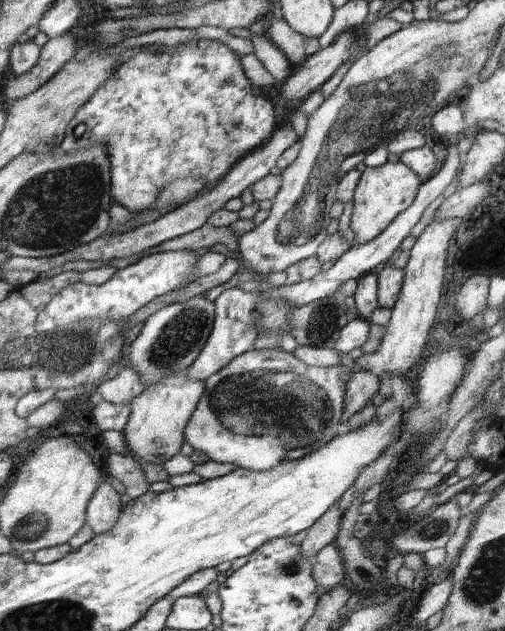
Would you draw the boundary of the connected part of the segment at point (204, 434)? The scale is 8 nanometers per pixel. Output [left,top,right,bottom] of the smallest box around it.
[186,350,353,471]

